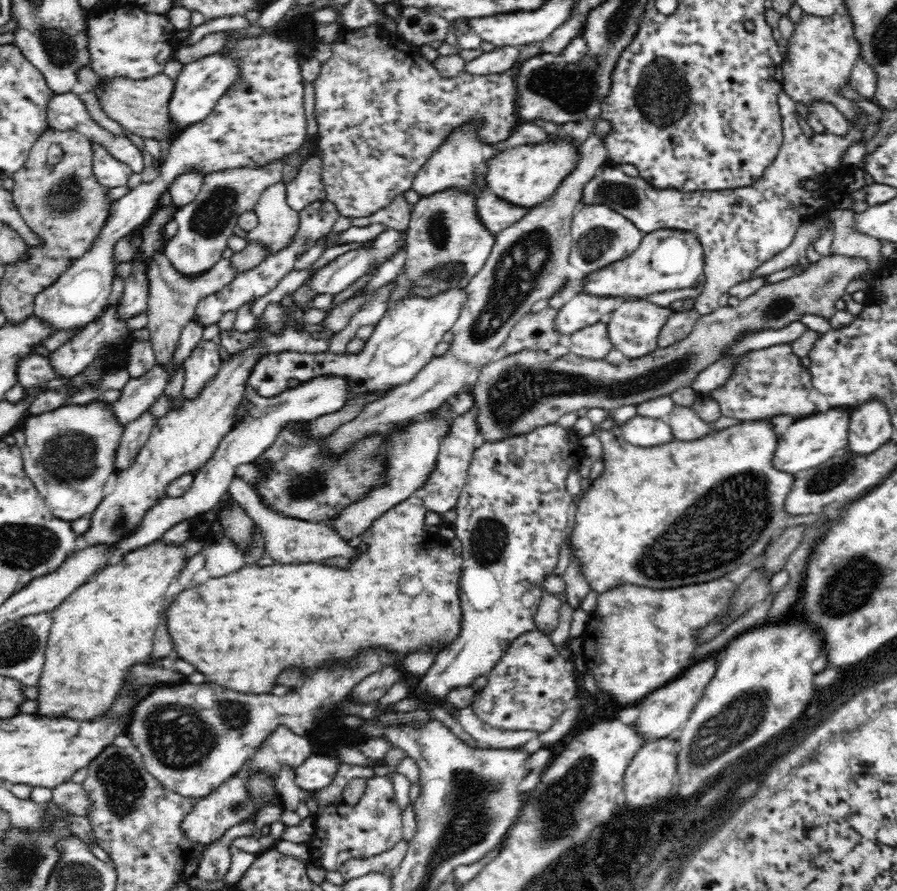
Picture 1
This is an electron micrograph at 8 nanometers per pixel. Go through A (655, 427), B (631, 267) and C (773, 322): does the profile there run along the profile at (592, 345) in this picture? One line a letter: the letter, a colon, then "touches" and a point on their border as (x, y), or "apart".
A: apart
B: apart
C: touches (585, 357)

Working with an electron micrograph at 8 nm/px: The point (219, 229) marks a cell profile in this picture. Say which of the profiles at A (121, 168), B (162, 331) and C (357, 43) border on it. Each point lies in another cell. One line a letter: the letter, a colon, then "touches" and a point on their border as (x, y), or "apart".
A: apart
B: touches (187, 274)
C: touches (314, 143)

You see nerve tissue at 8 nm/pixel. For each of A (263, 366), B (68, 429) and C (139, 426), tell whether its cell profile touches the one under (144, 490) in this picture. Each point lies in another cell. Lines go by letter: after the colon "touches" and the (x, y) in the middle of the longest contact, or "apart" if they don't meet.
A: touches (279, 351)
B: touches (96, 506)
C: touches (140, 448)

